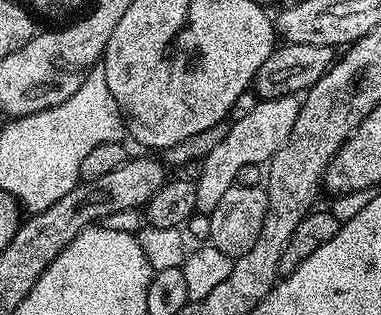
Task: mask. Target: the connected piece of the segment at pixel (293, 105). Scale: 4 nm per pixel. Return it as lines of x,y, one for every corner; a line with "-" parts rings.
285,96
271,100
259,100
253,111
245,119
230,124
224,142
218,143
207,156
202,159
204,171
200,179
194,181
196,206
198,212
209,214
220,206
220,198
228,194
228,190
239,183
244,166
265,165
288,142
292,134
292,126
296,126
296,118
302,109
302,100
298,96

